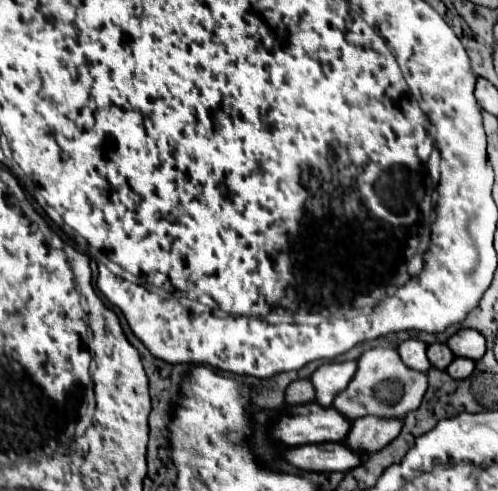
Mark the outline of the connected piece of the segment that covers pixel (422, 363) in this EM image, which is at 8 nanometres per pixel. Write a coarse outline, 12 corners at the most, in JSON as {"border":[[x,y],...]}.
{"border":[[408,339],[398,345],[402,361],[426,373],[426,343]]}

